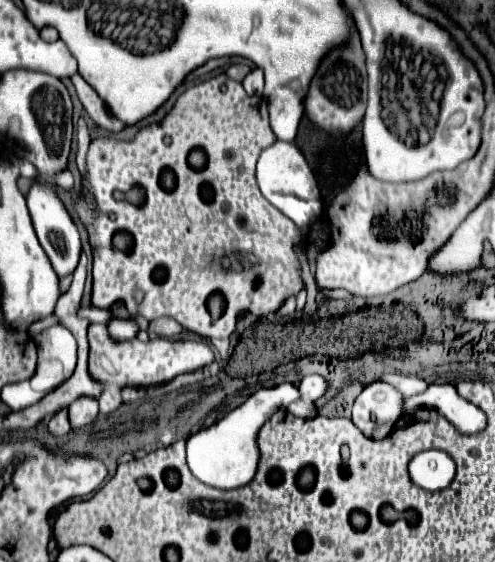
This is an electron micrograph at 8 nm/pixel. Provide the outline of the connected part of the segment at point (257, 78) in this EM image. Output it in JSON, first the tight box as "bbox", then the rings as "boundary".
{"bbox":[242,68,264,96],"boundary":[[[254,68],[248,72],[248,76],[242,80],[242,86],[244,90],[250,94],[250,96],[262,96],[264,89],[264,72],[260,68]]]}

